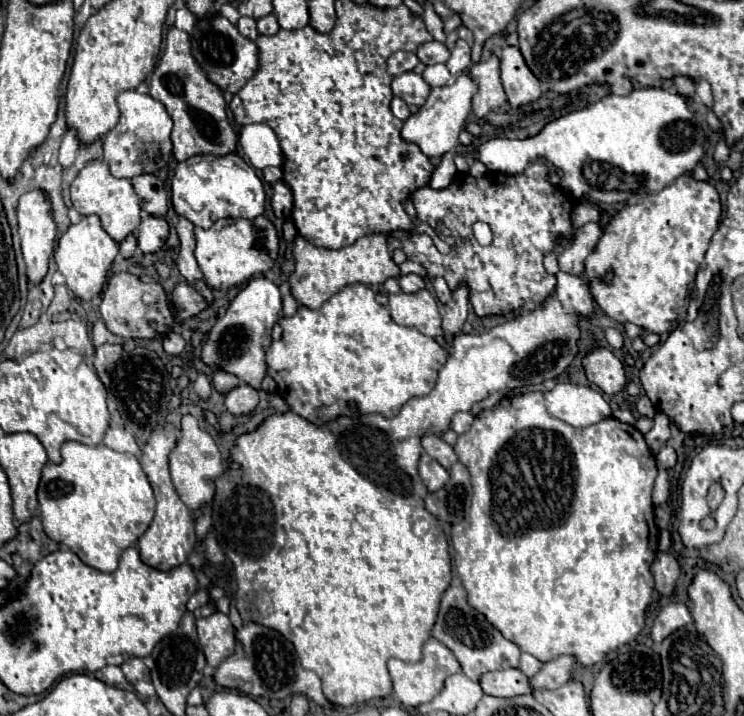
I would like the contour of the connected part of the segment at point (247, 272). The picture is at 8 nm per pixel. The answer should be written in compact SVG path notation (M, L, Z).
M267 216L247 218L223 218L217 220L211 228L195 228L197 248L195 258L205 274L205 282L213 290L229 290L249 282L253 276L265 274L273 268L279 256L279 236L273 222Z

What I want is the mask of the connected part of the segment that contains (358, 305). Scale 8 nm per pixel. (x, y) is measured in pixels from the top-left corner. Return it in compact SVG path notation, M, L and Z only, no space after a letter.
M351 284L351 286L345 286L343 290L339 290L337 294L333 294L319 310L309 310L305 306L301 306L297 310L295 316L291 318L281 318L279 320L281 328L283 328L283 338L279 342L273 342L271 348L267 350L267 366L269 366L269 376L277 382L277 394L289 404L289 408L303 416L305 420L309 420L311 424L329 424L329 420L335 420L337 416L349 416L349 408L347 408L347 402L349 400L355 400L359 404L359 412L361 414L381 414L381 416L395 416L401 406L411 400L411 398L417 398L417 396L427 396L435 382L437 382L437 374L439 374L439 368L445 364L447 360L447 352L429 336L423 336L419 330L415 328L407 328L407 326L399 326L391 320L389 316L389 310L381 304L377 304L375 300L375 292L369 288L369 286L363 286L363 284Z

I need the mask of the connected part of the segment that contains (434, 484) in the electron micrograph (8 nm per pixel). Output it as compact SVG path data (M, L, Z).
M421 454L419 476L421 476L421 480L423 480L423 484L427 486L429 492L435 492L435 490L443 488L445 482L449 480L447 470L437 460L433 460L429 454Z

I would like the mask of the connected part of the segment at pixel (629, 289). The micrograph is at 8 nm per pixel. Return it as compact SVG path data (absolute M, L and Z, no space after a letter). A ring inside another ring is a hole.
M689 174L677 178L677 182L669 184L661 192L647 194L645 202L641 204L627 204L623 210L619 210L611 224L605 226L605 234L585 262L585 276L591 280L591 294L597 306L617 322L633 322L653 334L671 332L681 308L685 306L689 284L695 280L697 268L705 258L711 236L717 232L719 222L721 202L715 186L695 180ZM609 270L613 272L613 282L605 284L599 278Z

